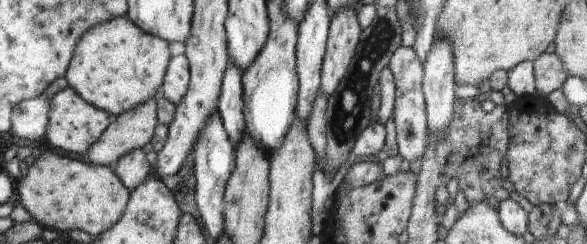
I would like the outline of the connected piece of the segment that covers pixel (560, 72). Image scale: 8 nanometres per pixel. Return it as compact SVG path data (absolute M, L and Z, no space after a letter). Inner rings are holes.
M542 53L532 61L536 91L549 95L559 89L569 77L559 56L554 53Z

